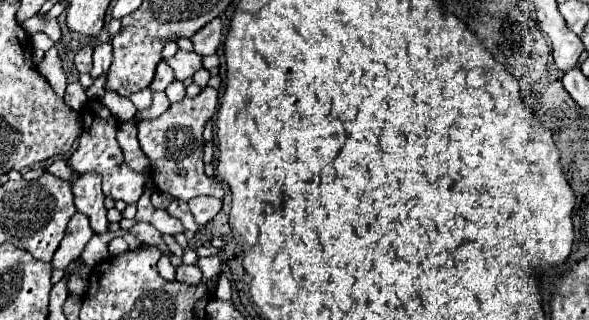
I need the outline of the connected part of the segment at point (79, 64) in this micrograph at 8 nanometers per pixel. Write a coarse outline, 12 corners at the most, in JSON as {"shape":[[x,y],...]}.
{"shape":[[81,48],[75,54],[79,72],[91,70],[91,48]]}

